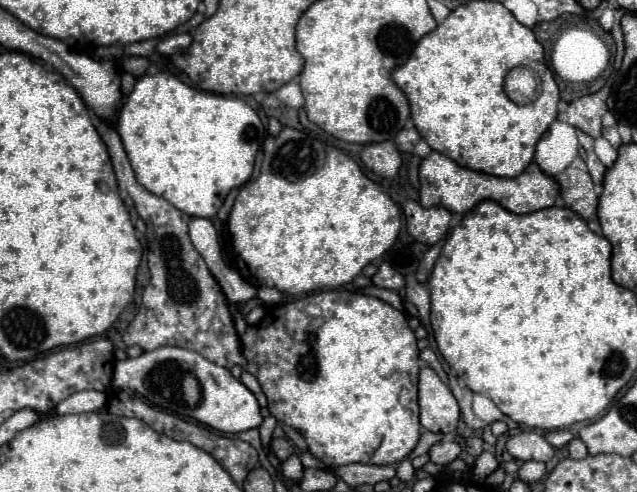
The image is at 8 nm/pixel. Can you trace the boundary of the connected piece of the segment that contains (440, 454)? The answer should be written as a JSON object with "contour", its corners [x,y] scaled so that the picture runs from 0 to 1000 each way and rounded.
{"contour":[[[692,894],[686,902],[680,902],[673,927],[683,943],[708,943],[717,927],[724,923],[724,907],[711,894]]]}

